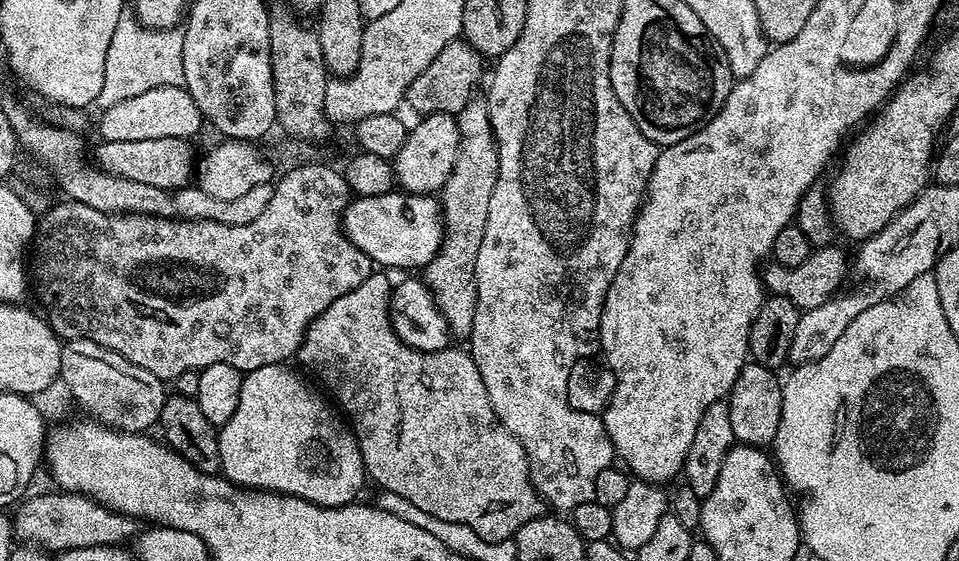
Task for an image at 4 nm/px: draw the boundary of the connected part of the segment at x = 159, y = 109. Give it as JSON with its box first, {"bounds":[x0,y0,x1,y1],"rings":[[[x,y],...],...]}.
{"bounds":[100,86,202,142],"rings":[[[158,86],[146,94],[134,94],[126,102],[114,102],[100,115],[100,140],[139,142],[142,138],[182,138],[188,140],[199,130],[202,117],[194,98],[183,86]]]}

